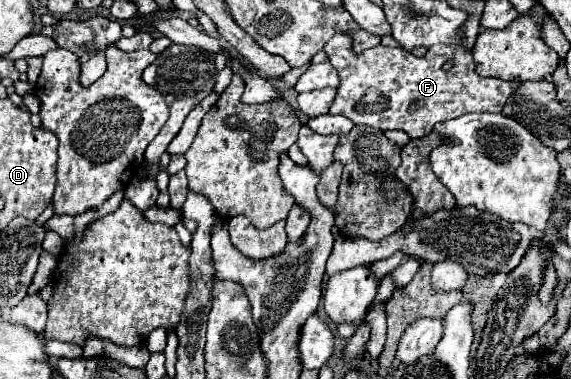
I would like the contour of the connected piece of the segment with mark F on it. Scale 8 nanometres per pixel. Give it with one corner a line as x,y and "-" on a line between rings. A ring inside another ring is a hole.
336,33
336,37
326,43
324,51
340,77
340,87
330,109
332,115
344,115
354,125
366,125
380,131
400,129
412,139
420,139
430,133
434,123
454,119
464,113
500,113
514,91
514,85
508,81
478,75
472,53
464,47
434,45
424,57
414,57
412,53
402,51
402,47
390,49
378,45
354,55
352,39
346,33
-
446,59
454,59
454,67
450,71
442,69

